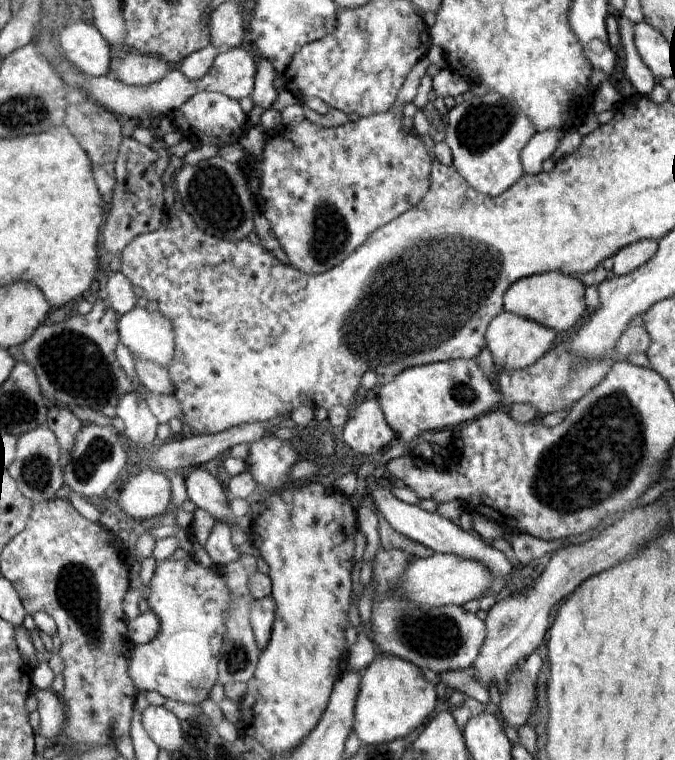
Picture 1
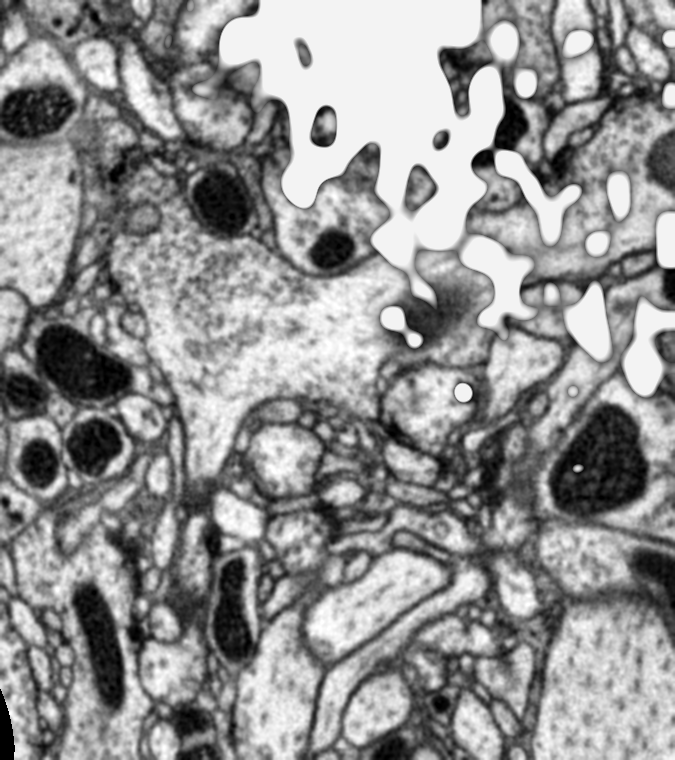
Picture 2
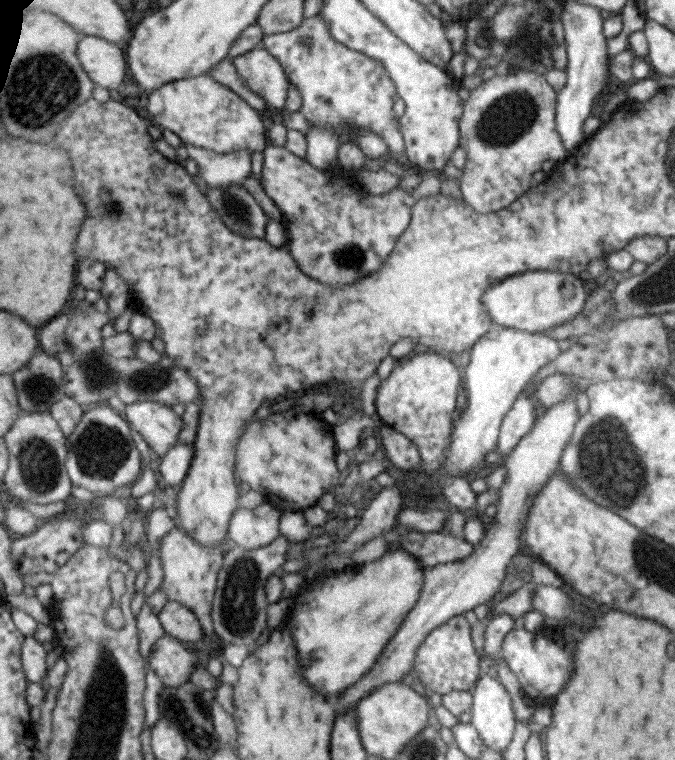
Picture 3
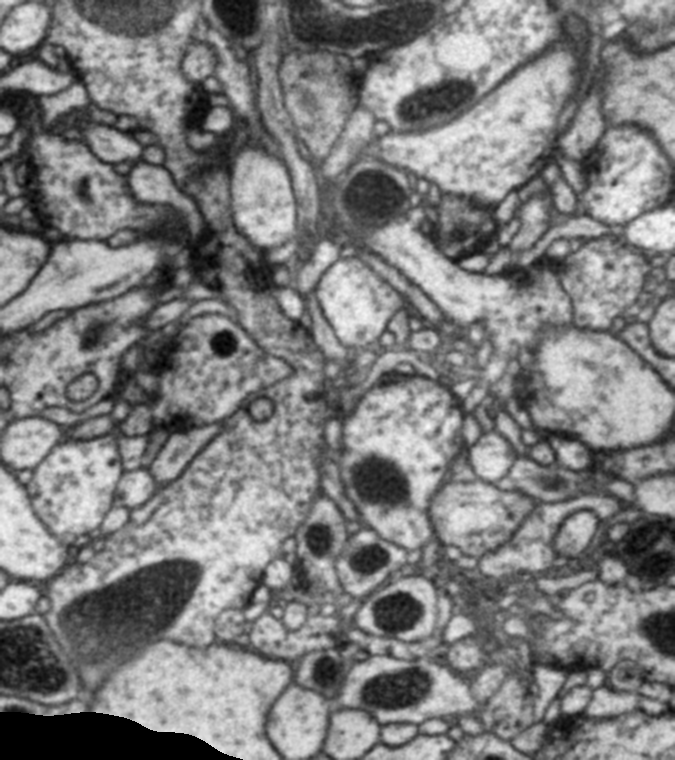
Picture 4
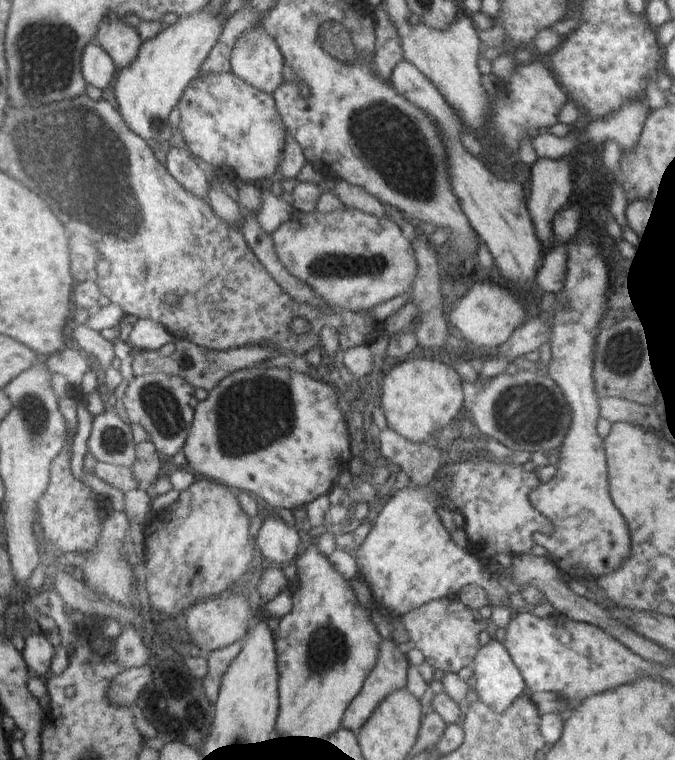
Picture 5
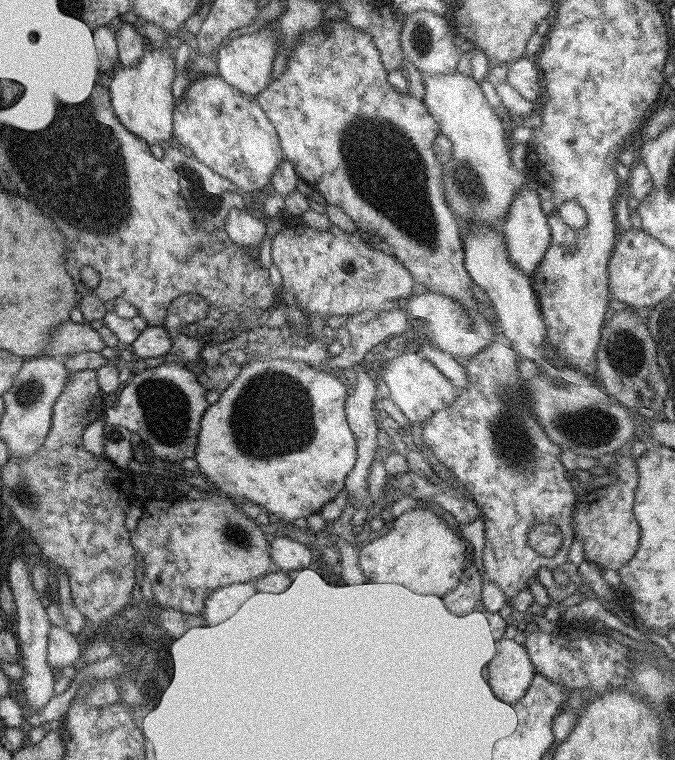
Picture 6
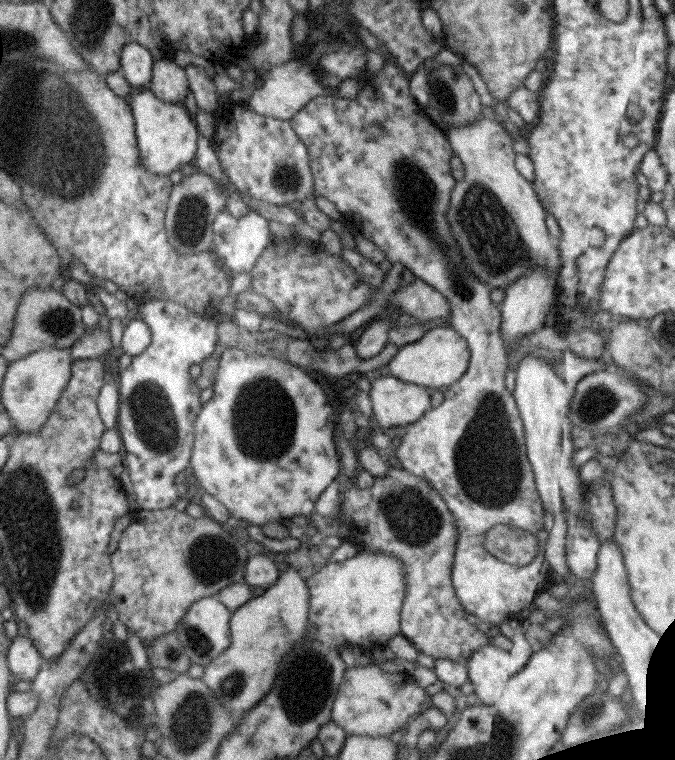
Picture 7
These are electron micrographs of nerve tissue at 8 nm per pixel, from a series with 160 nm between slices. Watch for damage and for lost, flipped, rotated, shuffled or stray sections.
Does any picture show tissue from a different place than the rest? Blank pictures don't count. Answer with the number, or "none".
none

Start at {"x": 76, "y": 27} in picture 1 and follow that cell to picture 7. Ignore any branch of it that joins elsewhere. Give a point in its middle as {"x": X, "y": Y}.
{"x": 137, "y": 63}

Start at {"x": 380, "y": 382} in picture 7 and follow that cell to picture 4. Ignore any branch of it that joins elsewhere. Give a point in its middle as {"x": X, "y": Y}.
{"x": 358, "y": 302}

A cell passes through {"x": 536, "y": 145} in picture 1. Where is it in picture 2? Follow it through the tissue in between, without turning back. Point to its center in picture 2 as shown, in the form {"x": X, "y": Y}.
{"x": 576, "y": 117}

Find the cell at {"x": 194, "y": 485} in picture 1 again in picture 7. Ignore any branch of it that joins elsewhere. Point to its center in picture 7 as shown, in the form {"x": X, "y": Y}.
{"x": 260, "y": 574}

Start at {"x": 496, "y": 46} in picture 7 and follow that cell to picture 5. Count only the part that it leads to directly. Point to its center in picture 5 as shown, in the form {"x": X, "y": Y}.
{"x": 533, "y": 3}

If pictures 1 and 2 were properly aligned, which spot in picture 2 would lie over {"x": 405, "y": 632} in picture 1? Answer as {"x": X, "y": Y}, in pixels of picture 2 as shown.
{"x": 395, "y": 629}

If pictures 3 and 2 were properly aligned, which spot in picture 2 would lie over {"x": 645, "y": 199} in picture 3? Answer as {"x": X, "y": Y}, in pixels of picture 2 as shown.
{"x": 642, "y": 206}

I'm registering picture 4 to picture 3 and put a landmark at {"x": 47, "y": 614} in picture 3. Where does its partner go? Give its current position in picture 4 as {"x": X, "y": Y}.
{"x": 561, "y": 679}

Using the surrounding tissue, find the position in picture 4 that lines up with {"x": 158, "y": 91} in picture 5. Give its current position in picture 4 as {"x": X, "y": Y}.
{"x": 46, "y": 539}

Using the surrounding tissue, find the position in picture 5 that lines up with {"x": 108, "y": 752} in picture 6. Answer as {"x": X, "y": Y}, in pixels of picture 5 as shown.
{"x": 94, "y": 759}

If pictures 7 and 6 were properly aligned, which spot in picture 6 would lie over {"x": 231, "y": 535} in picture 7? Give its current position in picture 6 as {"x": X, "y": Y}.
{"x": 254, "y": 521}

